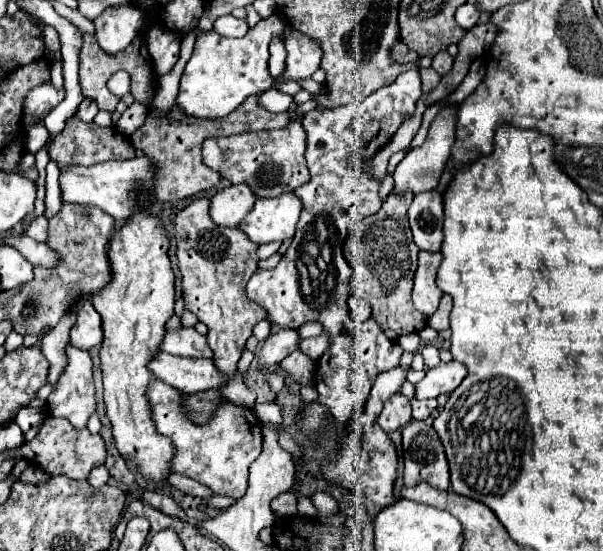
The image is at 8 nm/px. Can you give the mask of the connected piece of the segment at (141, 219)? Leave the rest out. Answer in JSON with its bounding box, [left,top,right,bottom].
[92,210,174,490]

